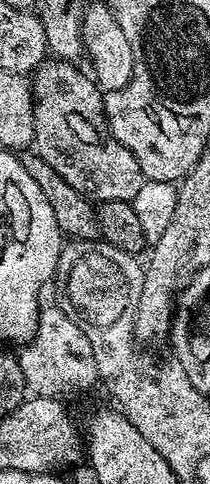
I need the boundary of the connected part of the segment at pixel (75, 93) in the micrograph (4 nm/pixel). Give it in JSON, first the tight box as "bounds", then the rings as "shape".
{"bounds":[32,58,145,203],"shape":[[[47,58],[32,73],[32,98],[35,101],[33,108],[34,153],[41,160],[45,160],[49,168],[53,168],[62,179],[71,187],[77,188],[77,192],[86,196],[92,203],[113,200],[131,203],[137,196],[137,192],[141,192],[145,181],[141,164],[137,164],[137,156],[133,156],[133,152],[129,152],[125,144],[111,137],[107,128],[107,118],[104,116],[104,93],[88,73],[83,74],[78,68],[76,63]]]}

